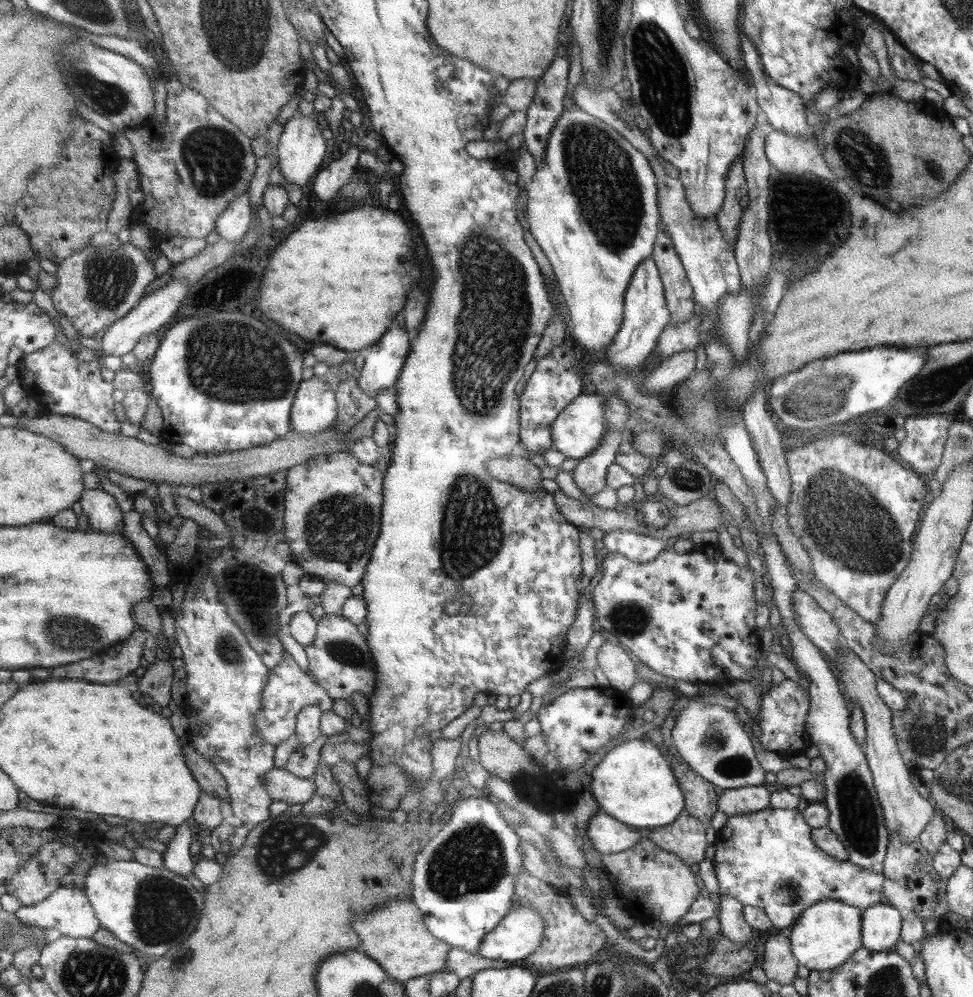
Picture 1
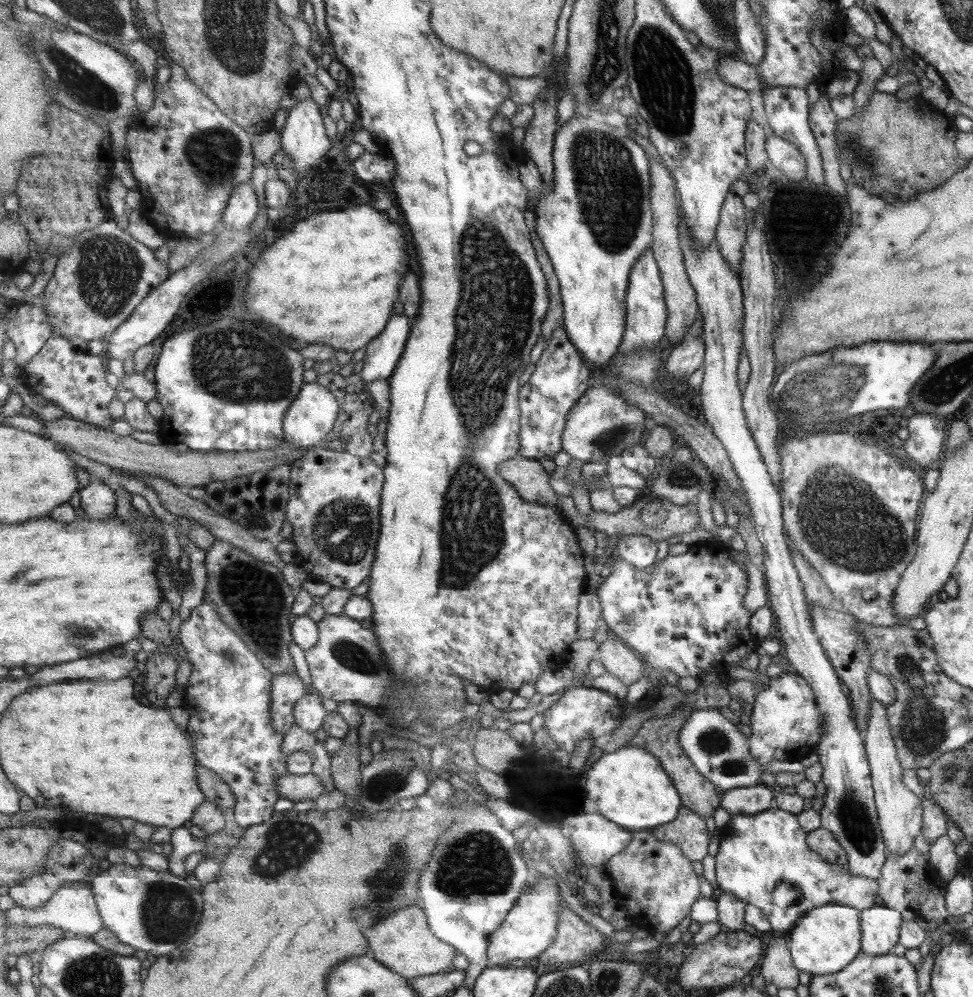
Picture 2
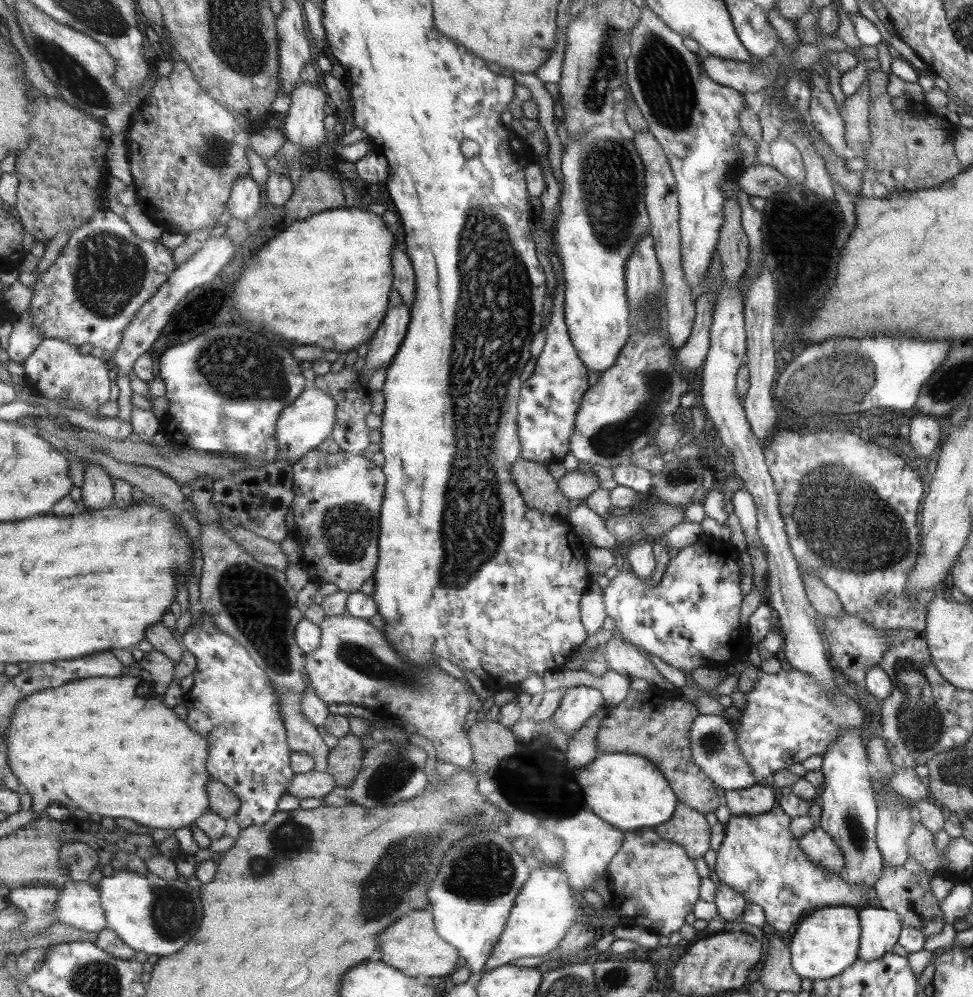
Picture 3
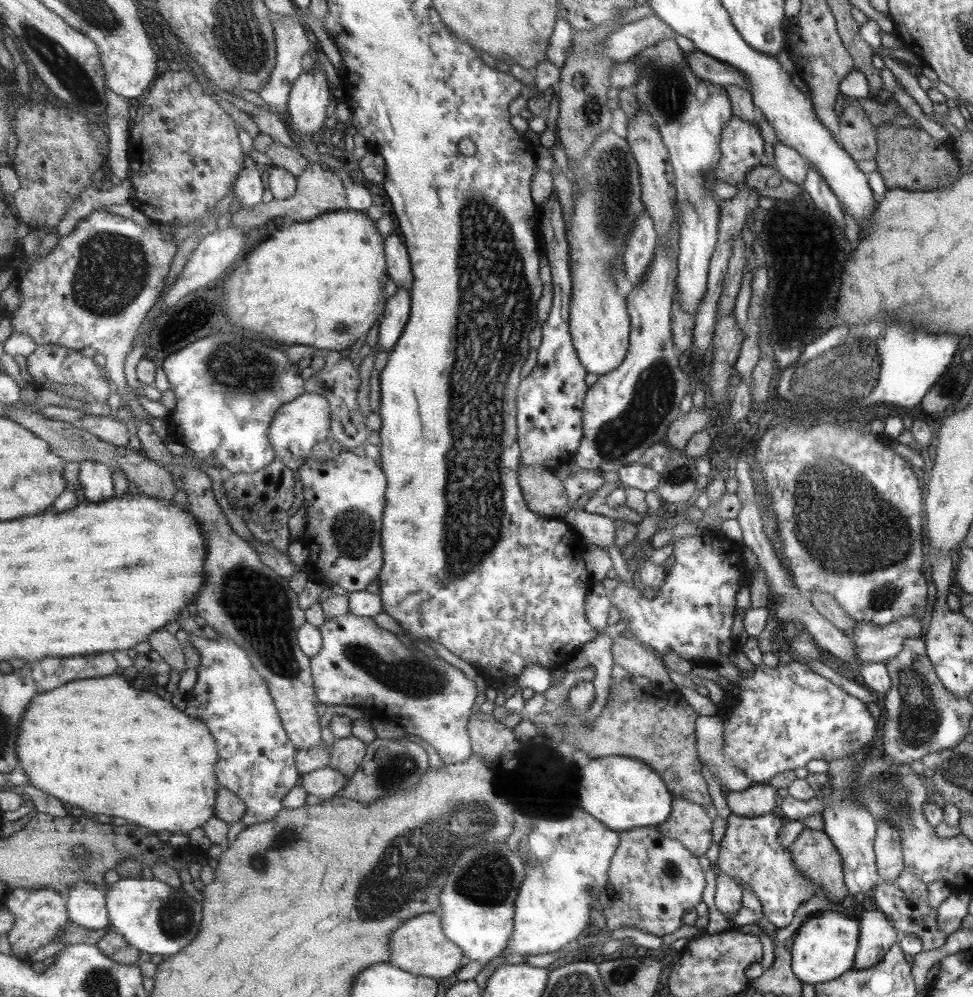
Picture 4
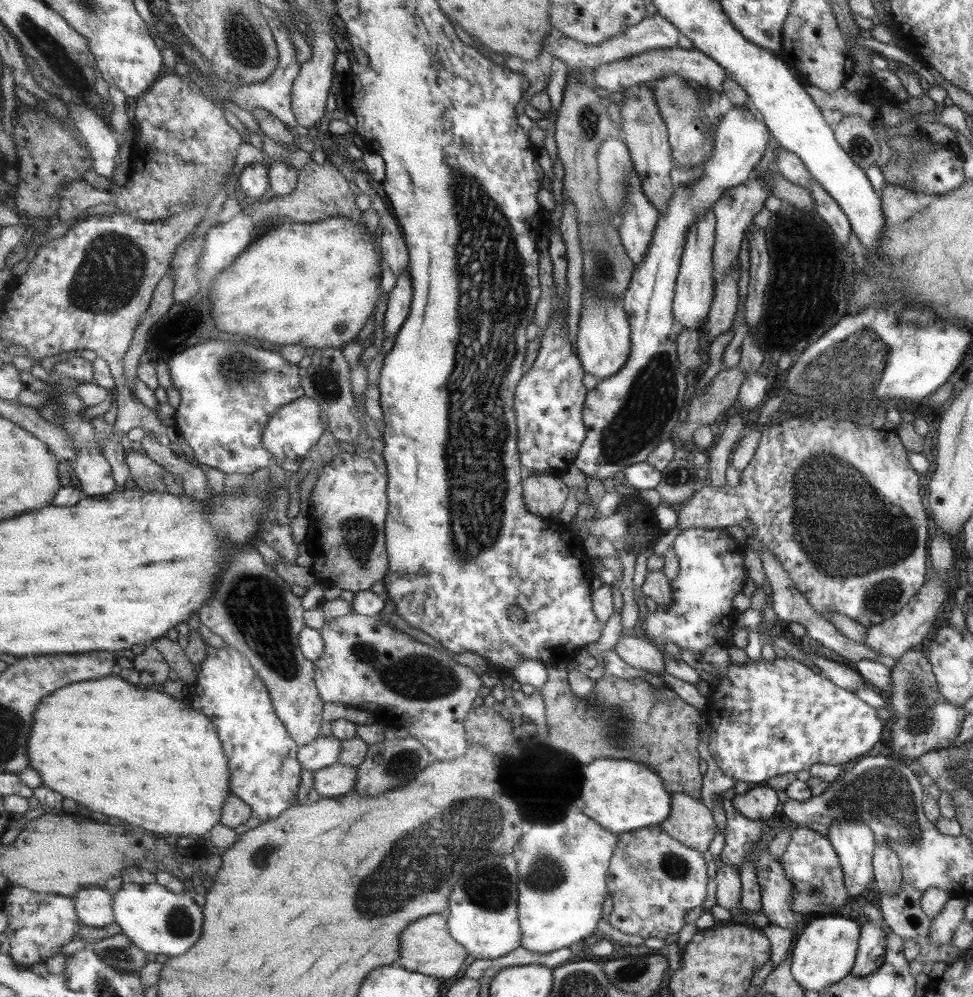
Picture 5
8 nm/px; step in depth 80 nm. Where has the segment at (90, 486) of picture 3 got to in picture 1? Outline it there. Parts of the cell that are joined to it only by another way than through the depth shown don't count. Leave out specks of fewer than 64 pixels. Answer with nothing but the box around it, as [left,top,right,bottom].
[80,489,126,534]

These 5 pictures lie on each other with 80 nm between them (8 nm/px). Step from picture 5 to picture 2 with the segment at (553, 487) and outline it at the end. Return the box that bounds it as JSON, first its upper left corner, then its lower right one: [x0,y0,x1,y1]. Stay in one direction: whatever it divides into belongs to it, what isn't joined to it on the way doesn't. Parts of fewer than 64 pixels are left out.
[498,456,558,507]

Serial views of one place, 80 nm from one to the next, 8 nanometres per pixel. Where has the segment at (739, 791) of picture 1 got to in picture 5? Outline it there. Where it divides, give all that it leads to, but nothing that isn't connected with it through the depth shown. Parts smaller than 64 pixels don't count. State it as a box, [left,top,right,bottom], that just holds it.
[731,785,782,821]

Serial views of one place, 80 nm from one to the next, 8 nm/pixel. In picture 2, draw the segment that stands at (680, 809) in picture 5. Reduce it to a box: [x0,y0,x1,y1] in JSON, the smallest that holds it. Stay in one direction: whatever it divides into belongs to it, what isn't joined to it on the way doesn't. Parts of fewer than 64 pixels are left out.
[649,807,707,862]

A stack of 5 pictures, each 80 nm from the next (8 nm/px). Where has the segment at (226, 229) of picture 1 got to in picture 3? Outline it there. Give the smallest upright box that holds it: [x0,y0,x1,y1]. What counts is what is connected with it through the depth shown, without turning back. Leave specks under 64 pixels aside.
[228,174,261,220]

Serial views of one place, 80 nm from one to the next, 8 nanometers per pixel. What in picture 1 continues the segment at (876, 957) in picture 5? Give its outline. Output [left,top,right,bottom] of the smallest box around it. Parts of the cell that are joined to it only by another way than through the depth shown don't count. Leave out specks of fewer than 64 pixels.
[862,902,902,952]

